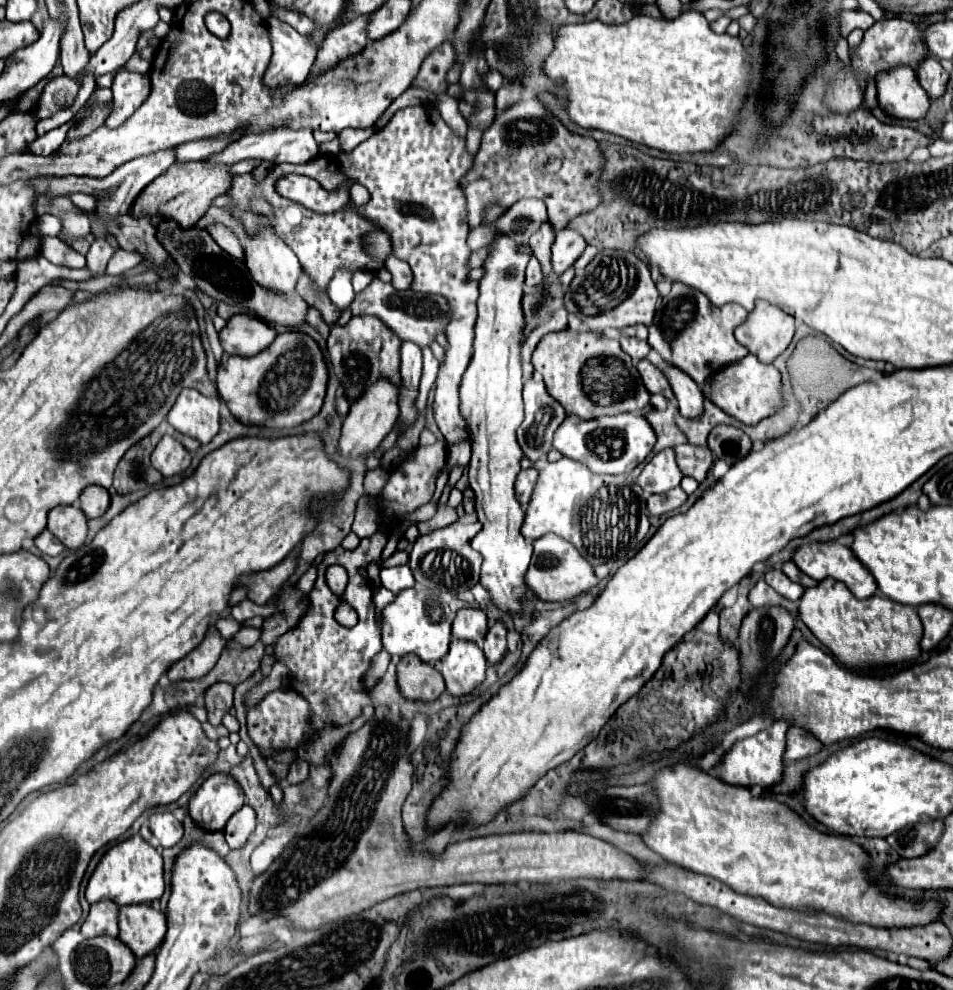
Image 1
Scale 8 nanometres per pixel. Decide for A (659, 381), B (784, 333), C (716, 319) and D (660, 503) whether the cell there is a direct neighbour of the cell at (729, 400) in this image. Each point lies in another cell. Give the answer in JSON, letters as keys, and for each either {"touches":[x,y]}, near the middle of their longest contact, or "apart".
{"A":"apart","B":{"touches":[760,360]},"C":{"touches":[723,368]},"D":"apart"}

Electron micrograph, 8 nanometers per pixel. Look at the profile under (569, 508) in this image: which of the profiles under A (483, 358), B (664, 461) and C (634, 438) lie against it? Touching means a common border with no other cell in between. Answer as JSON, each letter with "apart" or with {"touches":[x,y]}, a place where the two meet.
{"A":{"touches":[521,526]},"B":{"touches":[641,488]},"C":{"touches":[591,470]}}

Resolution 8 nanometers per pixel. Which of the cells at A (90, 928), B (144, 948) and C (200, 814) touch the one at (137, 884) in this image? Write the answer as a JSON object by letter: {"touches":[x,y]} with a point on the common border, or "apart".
{"A":{"touches":[107,898]},"B":{"touches":[134,904]},"C":"apart"}

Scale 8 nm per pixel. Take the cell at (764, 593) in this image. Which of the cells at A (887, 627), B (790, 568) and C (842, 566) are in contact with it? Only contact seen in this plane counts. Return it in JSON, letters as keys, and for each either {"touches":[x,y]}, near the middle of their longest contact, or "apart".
{"A":{"touches":[797,610]},"B":"apart","C":"apart"}

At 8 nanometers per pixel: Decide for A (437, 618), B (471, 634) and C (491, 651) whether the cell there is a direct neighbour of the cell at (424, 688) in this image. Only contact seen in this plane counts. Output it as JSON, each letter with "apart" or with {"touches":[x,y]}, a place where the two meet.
{"A":{"touches":[418,658]},"B":"apart","C":"apart"}

